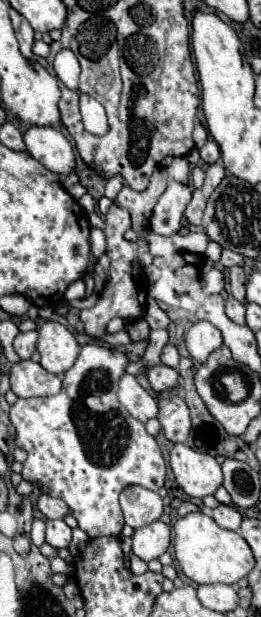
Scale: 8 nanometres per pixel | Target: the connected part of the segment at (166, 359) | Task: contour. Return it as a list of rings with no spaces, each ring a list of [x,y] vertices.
[[[166,344],[164,350],[162,350],[162,354],[160,354],[160,360],[162,360],[162,364],[166,364],[166,366],[170,366],[170,368],[178,368],[178,360],[180,360],[180,356],[178,356],[176,346]]]

